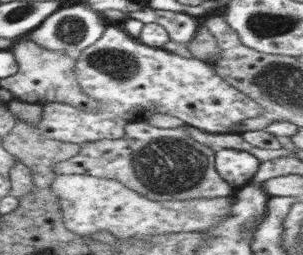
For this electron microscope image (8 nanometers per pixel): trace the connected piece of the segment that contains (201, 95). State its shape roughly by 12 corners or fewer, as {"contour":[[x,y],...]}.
{"contour":[[115,26],[75,57],[96,112],[45,102],[45,137],[120,139],[167,113],[237,132],[264,107],[208,62]]}

